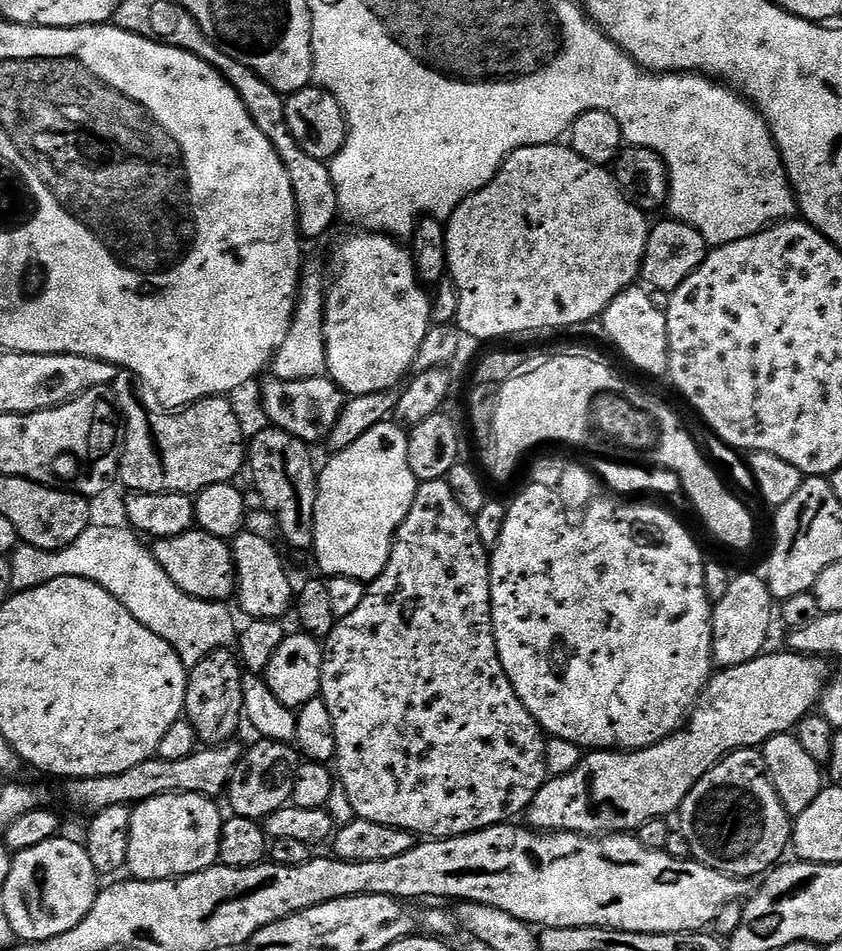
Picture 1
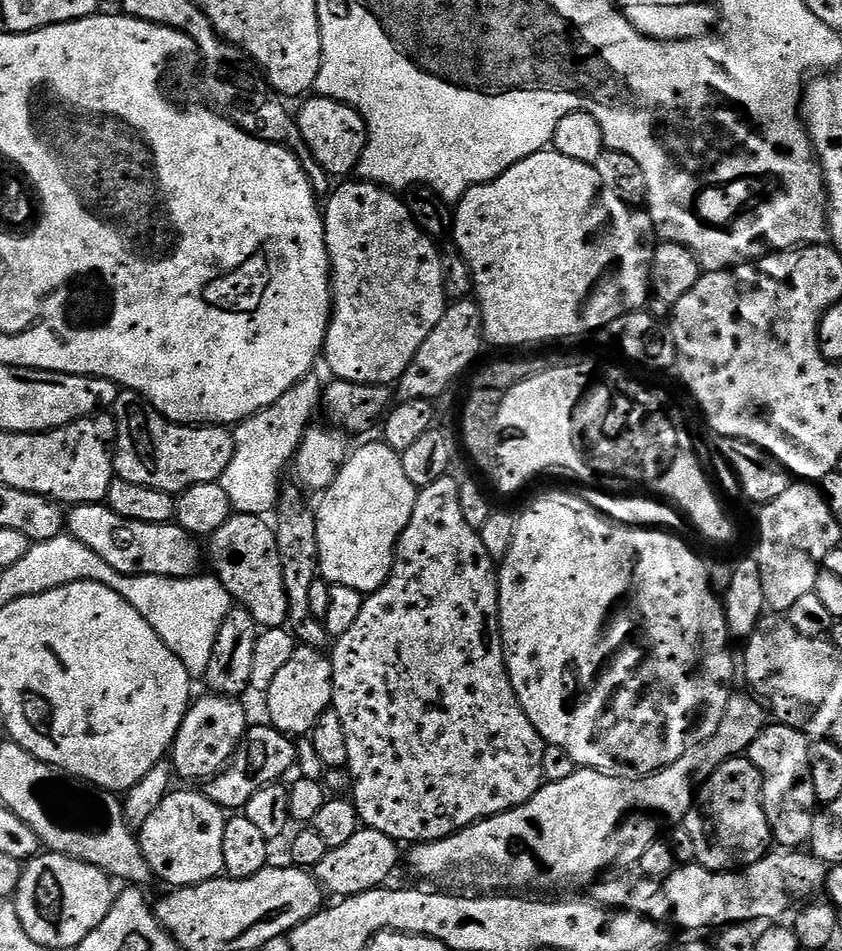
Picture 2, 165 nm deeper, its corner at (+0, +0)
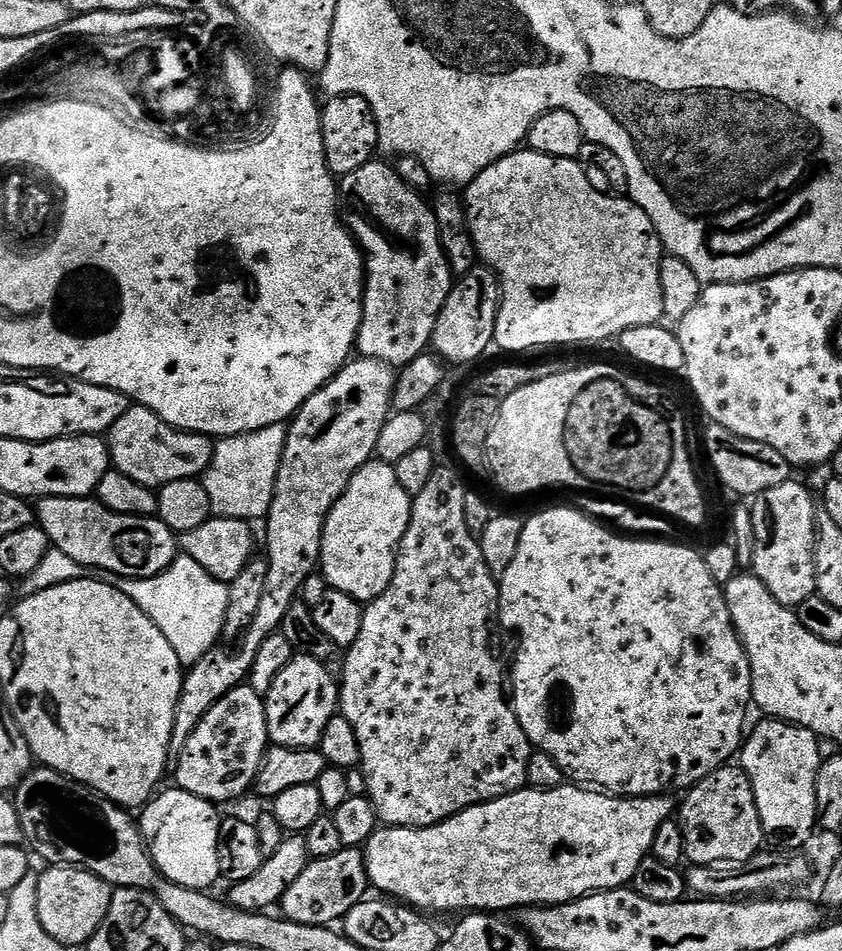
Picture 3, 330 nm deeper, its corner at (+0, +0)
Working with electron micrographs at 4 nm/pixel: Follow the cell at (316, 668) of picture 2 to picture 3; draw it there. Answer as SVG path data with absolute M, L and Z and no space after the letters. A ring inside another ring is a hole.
M293 655L264 697L269 741L277 748L317 747L322 730L326 730L326 722L337 715L339 702L337 677L330 675L322 662L314 662L309 656Z

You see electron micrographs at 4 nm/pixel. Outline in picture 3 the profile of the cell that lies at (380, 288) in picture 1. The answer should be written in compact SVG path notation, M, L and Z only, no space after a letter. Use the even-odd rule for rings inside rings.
M376 163L338 180L340 220L364 254L364 309L355 351L363 358L403 366L429 351L434 322L454 277L438 238L433 205L406 186L391 163Z

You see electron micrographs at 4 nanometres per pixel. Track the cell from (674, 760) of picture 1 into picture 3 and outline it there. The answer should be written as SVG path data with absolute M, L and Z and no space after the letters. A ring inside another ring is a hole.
M561 786L554 790L546 790L545 792L538 791L537 788L525 787L518 792L512 792L508 796L500 796L496 800L488 800L485 804L475 804L473 808L462 810L456 816L451 816L448 820L443 820L441 824L435 824L429 828L389 828L387 826L377 827L376 833L368 839L368 843L363 845L362 851L364 853L364 861L366 862L366 870L368 871L368 883L373 889L376 888L377 893L383 894L388 898L395 898L397 901L403 902L405 905L411 906L417 910L427 910L432 912L460 912L459 914L467 913L469 910L474 912L487 912L489 914L504 914L507 913L507 908L516 908L515 910L523 910L533 906L551 906L553 904L569 904L572 900L581 900L583 896L589 895L593 892L610 892L613 888L622 888L631 885L634 878L634 870L638 870L639 864L650 855L652 847L654 846L654 834L658 832L658 826L662 826L662 822L673 819L674 804L672 808L671 795L665 794L663 796L614 796L603 790L589 790L584 786Z

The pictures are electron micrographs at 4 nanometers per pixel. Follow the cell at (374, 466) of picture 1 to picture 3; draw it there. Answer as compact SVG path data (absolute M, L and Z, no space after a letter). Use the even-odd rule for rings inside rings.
M373 458L355 472L338 502L328 511L324 523L318 568L328 581L329 588L336 588L342 594L350 594L350 598L361 602L377 600L388 589L396 569L396 550L400 547L410 522L412 501L413 497L402 490L402 482L398 482L398 474L393 465Z

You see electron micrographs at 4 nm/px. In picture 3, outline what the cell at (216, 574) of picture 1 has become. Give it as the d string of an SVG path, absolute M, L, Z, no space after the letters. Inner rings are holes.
M45 496L35 505L34 520L38 527L48 535L48 543L51 547L62 550L62 554L74 558L74 562L86 566L89 570L101 568L110 570L119 576L129 576L141 580L147 576L156 576L162 570L169 568L178 555L177 533L171 532L159 518L156 516L127 516L111 512L95 498Z

